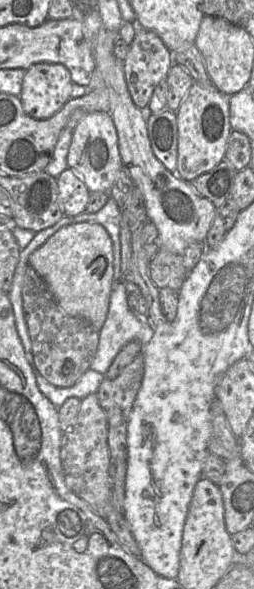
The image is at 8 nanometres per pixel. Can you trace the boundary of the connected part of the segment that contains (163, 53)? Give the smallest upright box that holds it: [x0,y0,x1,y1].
[123,27,174,109]

